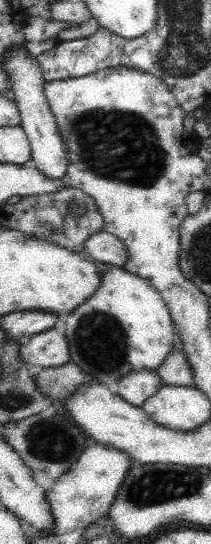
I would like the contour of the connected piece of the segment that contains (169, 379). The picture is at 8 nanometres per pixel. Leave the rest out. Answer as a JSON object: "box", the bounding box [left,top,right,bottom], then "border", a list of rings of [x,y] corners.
{"box":[156,334,194,385],"border":[[[175,334],[170,351],[156,370],[162,378],[162,384],[192,385],[194,383],[194,368],[190,364],[190,358],[184,352],[182,336]]]}

